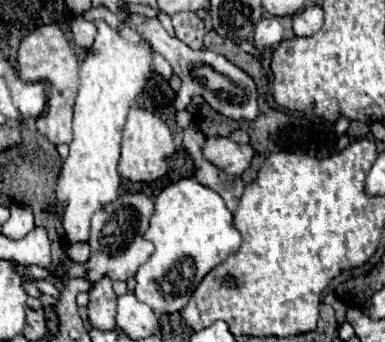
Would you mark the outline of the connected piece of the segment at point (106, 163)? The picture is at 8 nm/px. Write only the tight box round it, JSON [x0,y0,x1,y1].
[55,20,151,244]

